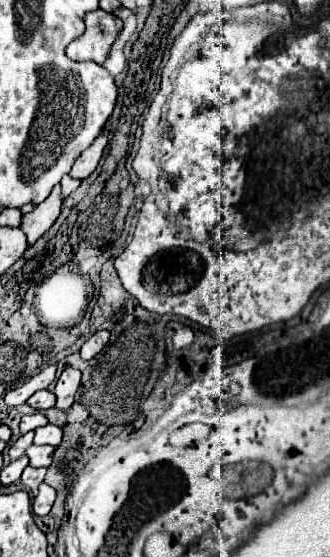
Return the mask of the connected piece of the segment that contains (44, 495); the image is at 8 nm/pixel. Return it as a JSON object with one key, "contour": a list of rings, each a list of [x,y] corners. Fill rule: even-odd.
{"contour":[[[42,484],[38,496],[34,498],[34,506],[32,506],[32,508],[34,508],[34,514],[36,514],[36,516],[46,516],[46,514],[50,514],[54,500],[56,500],[56,490],[54,490],[52,486],[48,486],[48,484]]]}

